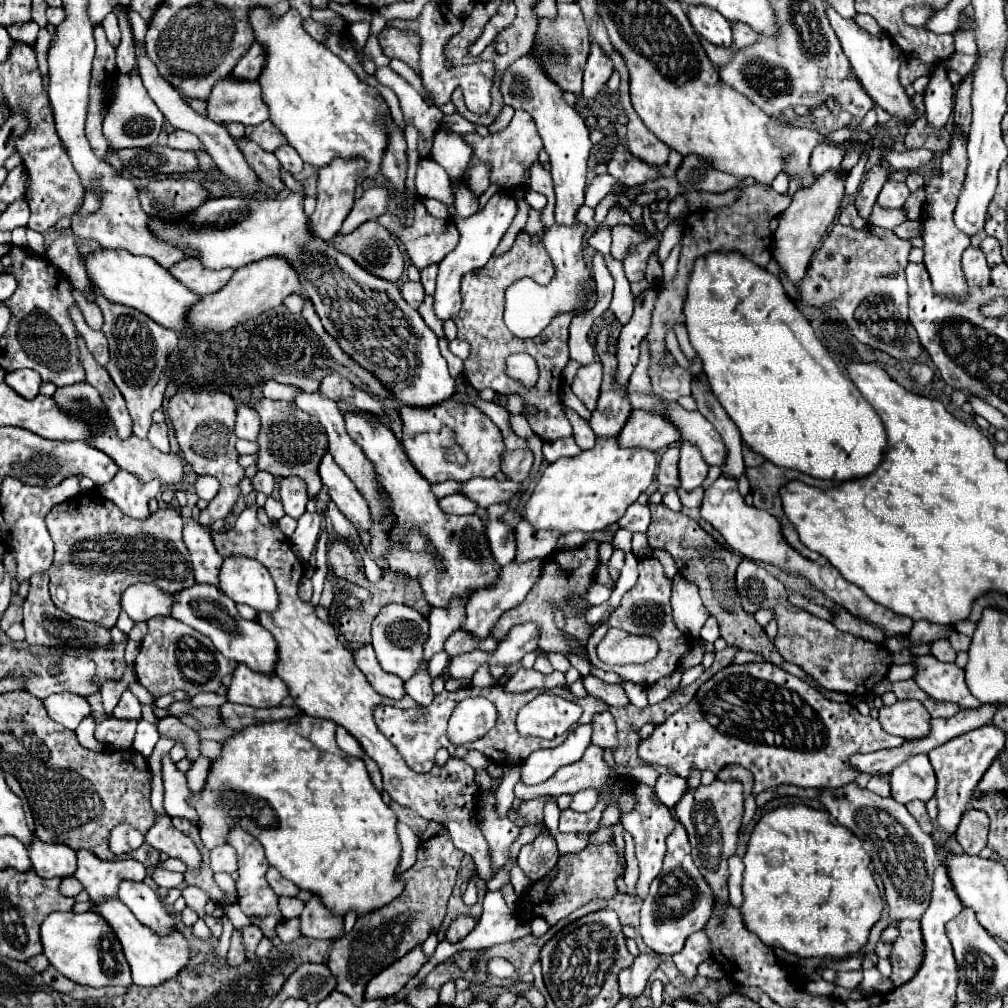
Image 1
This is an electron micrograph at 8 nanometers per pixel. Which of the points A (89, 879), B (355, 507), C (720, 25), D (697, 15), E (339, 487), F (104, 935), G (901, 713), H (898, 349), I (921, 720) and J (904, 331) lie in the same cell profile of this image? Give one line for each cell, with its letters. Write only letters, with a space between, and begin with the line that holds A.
A
B E
C D
F
G I
H J

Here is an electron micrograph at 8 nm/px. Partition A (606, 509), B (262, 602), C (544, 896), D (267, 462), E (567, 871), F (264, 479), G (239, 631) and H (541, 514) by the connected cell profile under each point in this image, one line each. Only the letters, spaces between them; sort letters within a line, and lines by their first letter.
A H
B
C E
D
F
G

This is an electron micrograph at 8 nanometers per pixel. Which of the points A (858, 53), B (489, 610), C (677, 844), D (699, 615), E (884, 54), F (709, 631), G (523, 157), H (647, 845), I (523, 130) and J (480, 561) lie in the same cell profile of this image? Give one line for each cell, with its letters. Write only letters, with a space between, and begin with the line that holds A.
A E
B
C
D
F
G I
H
J

